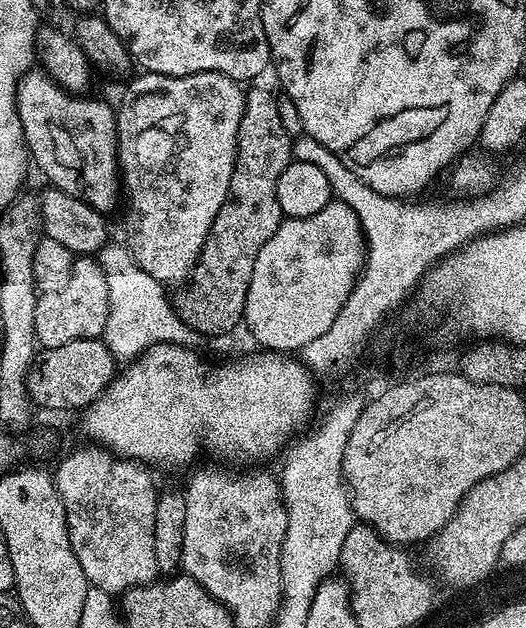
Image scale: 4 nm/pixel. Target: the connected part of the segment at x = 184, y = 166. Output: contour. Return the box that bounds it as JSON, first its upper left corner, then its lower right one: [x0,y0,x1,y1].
[116,72,245,284]

